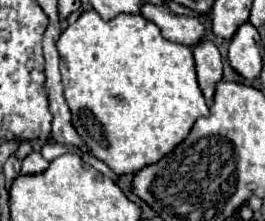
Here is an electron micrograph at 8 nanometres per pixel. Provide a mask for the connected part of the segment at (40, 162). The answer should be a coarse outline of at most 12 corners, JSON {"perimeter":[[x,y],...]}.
{"perimeter":[[40,152],[22,160],[22,174],[42,174],[48,162]]}

